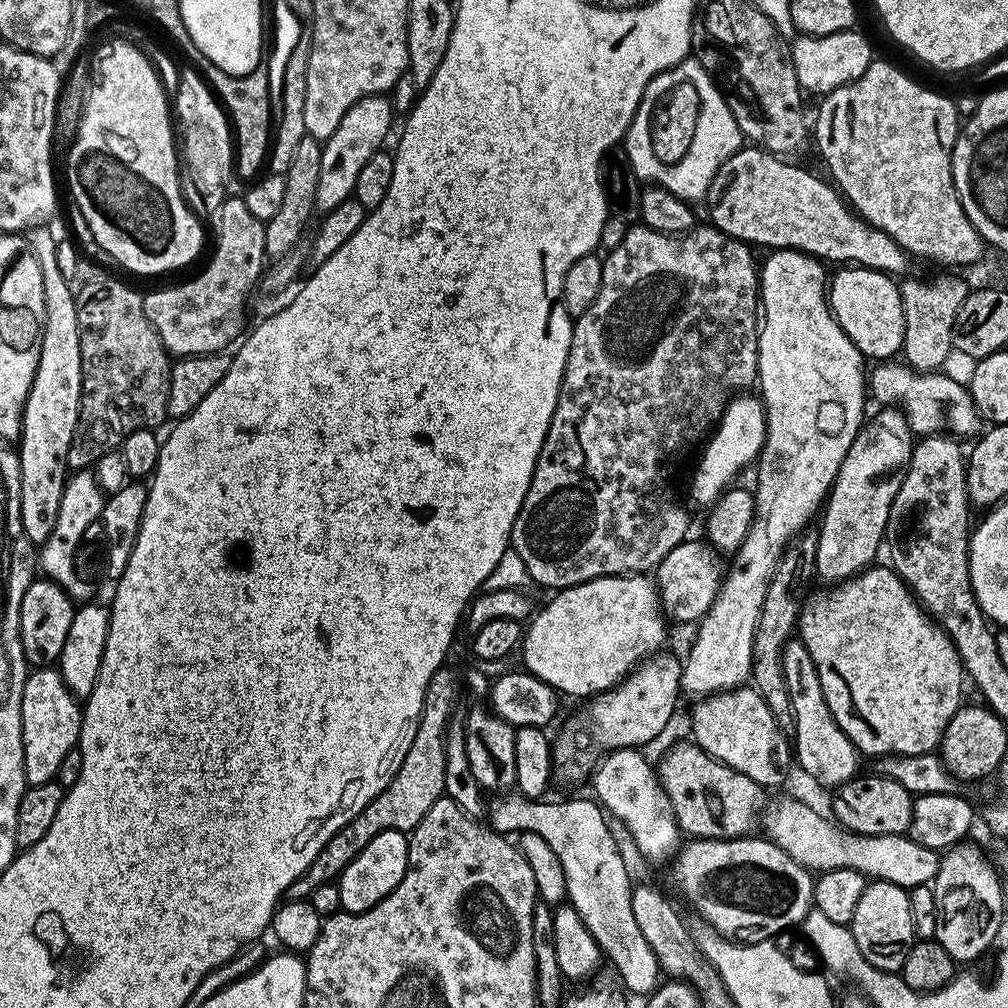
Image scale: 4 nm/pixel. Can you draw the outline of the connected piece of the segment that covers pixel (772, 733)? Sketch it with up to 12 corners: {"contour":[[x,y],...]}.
{"contour":[[755,688],[703,697],[691,739],[765,790],[794,752]]}

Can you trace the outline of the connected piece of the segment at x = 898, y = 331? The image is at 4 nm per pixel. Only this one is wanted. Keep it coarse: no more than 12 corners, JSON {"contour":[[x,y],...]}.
{"contour":[[841,267],[828,306],[861,356],[891,361],[903,298],[887,272]]}

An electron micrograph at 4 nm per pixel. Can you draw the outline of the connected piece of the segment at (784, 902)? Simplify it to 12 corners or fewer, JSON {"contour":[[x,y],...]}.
{"contour":[[692,838],[672,876],[737,944],[803,925],[813,873],[769,839]]}

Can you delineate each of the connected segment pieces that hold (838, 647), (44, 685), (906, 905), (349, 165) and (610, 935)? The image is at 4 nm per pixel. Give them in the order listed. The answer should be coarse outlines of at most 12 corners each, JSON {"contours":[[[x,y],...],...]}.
{"contours":[[[891,567],[800,605],[857,753],[936,752],[964,663]],[[55,667],[29,671],[22,746],[29,785],[55,781],[80,742],[81,701]],[[873,879],[850,929],[862,957],[899,973],[917,941],[908,894]],[[387,95],[359,97],[323,141],[316,208],[349,199],[394,118]],[[508,792],[502,835],[532,831],[564,868],[569,905],[630,994],[662,970],[599,803]]]}

